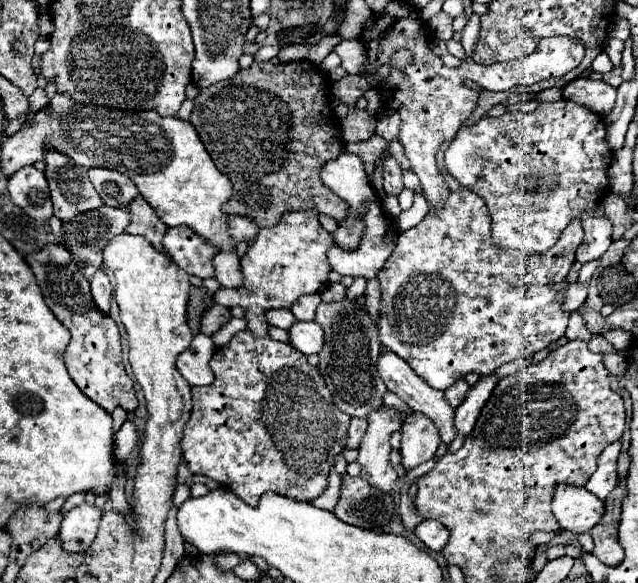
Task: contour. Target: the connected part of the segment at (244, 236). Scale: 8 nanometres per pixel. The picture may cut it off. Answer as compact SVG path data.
M230 215L228 223L230 223L230 235L234 235L234 241L252 243L256 239L256 235L258 235L258 225L248 217Z

